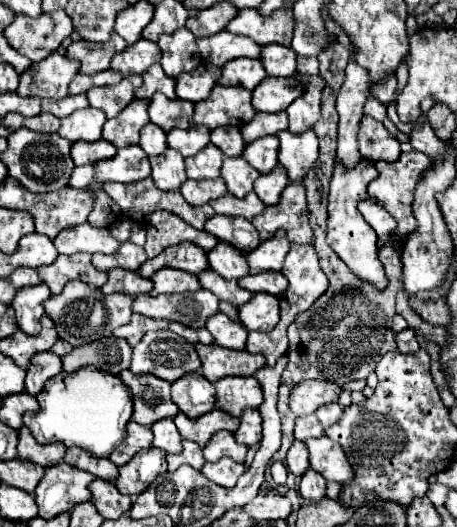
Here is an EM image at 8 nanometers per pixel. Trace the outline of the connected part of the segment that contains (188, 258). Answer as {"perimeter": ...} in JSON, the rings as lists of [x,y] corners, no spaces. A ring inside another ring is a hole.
{"perimeter":[[[181,242],[177,246],[165,248],[153,260],[147,260],[139,268],[139,274],[143,278],[151,278],[153,272],[157,272],[161,268],[167,268],[167,266],[169,268],[179,268],[179,270],[185,270],[185,272],[191,272],[191,274],[199,274],[199,272],[209,268],[209,262],[207,262],[205,250],[201,250],[199,246],[195,246],[191,242]]]}

